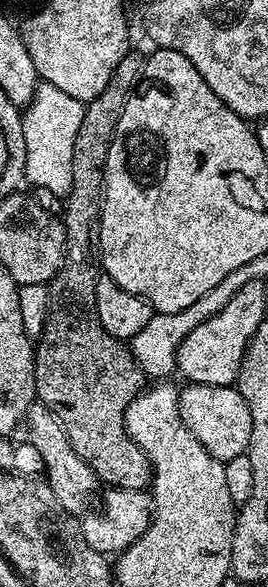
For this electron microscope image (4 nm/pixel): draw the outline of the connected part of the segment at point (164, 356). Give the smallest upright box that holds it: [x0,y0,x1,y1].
[130,268,252,380]

